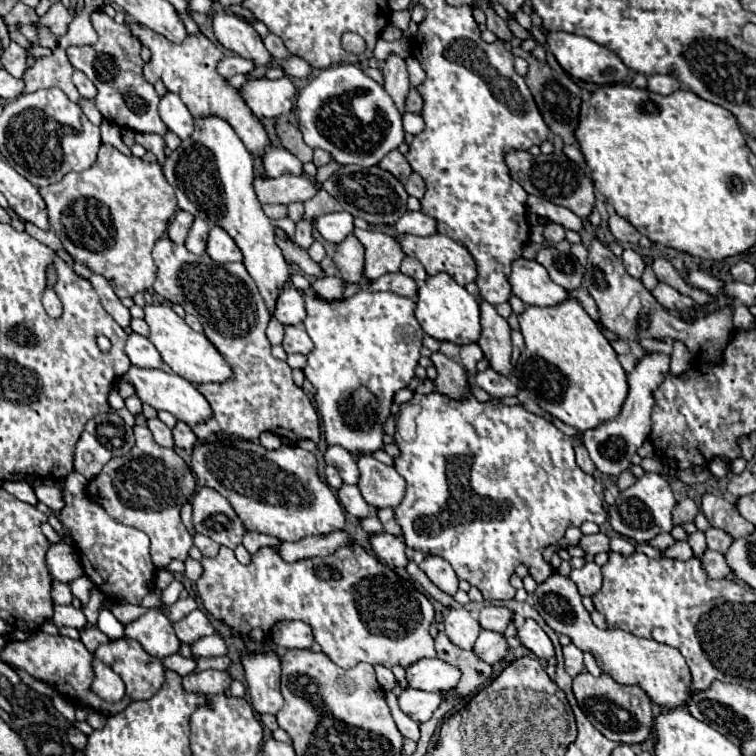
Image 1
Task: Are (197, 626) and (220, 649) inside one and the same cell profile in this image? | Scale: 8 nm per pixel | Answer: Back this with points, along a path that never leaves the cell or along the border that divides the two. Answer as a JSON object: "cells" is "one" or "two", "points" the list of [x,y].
{"cells":"two","points":[[191,646],[195,644],[195,642],[198,641],[198,639],[201,639],[202,637],[212,636],[213,634],[215,634]]}

